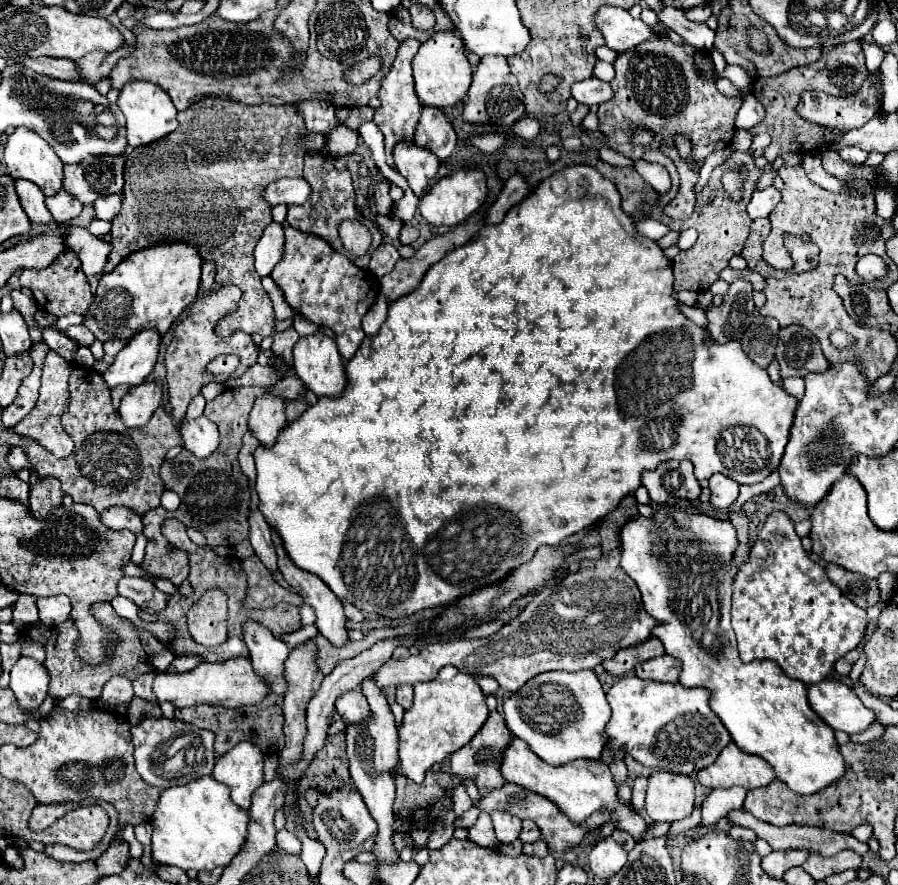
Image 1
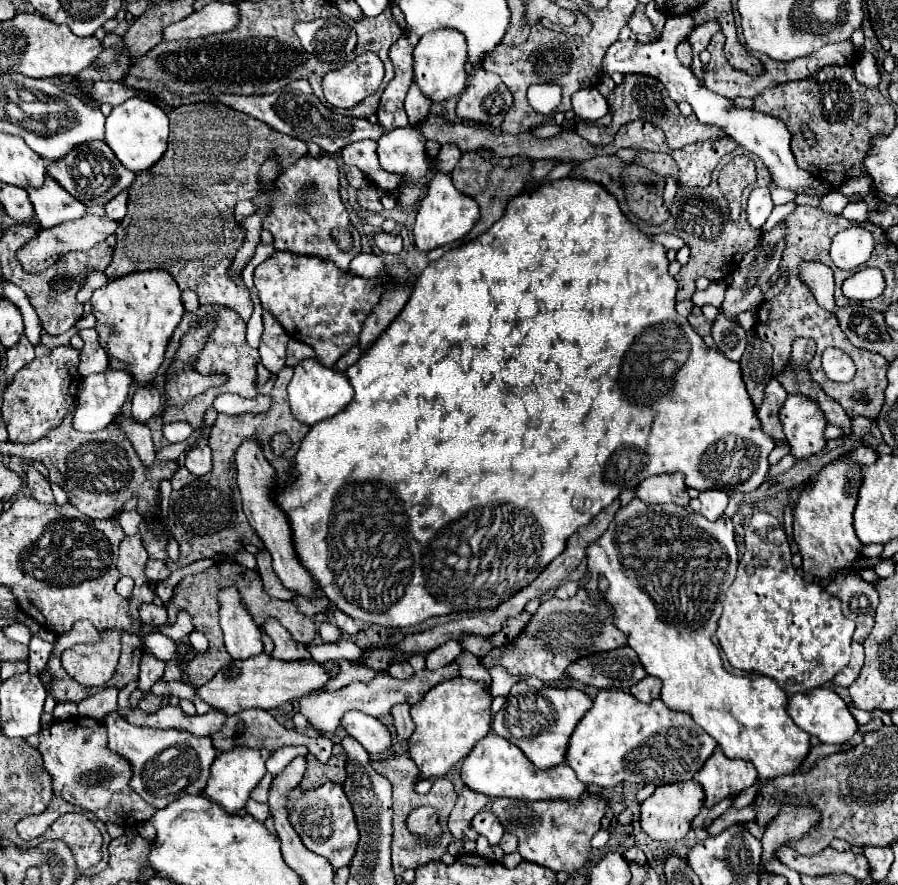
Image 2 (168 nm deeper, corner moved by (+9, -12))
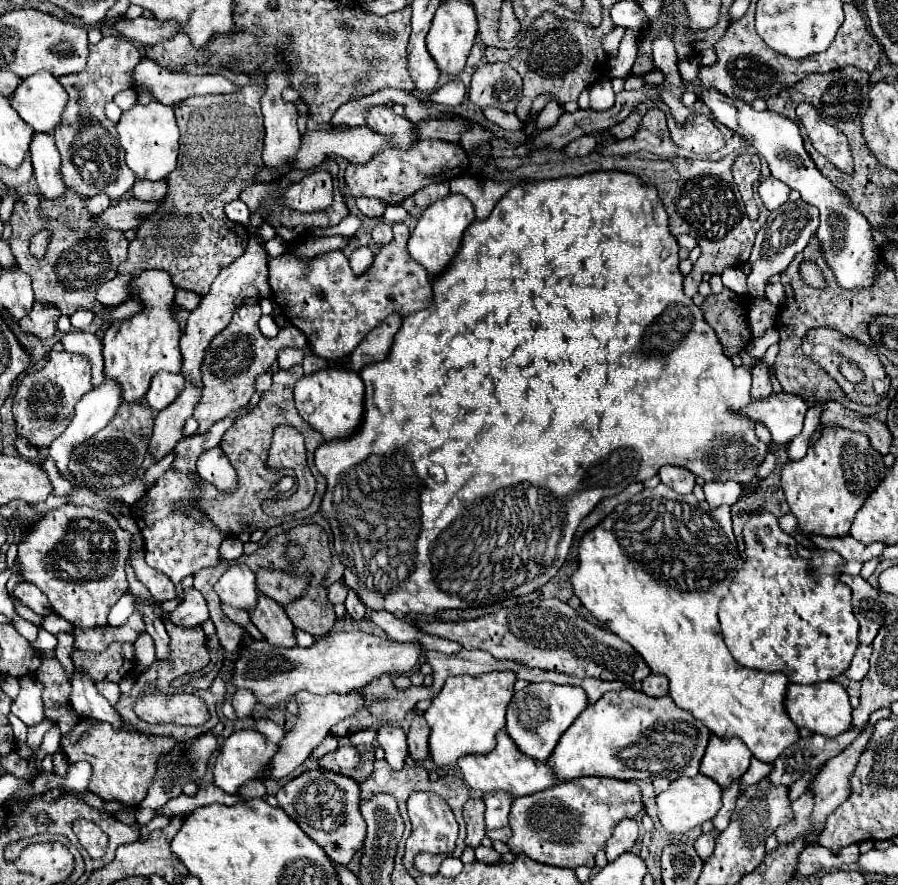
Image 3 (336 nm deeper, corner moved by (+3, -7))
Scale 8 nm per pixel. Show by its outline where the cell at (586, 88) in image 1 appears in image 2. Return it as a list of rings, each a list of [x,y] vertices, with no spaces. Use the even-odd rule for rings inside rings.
[[[583,88],[575,92],[571,102],[577,118],[585,122],[597,122],[607,114],[607,100],[599,94],[597,88]]]

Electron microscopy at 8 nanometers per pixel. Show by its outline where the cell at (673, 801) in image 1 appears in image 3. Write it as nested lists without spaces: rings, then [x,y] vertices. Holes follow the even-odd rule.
[[[681,777],[669,785],[667,791],[657,795],[657,809],[659,809],[659,821],[665,831],[669,833],[687,833],[689,829],[705,823],[707,819],[713,819],[715,813],[721,809],[721,787],[705,777]]]

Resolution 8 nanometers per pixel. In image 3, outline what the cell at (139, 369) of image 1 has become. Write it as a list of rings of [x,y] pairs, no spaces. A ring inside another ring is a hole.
[[[105,379],[101,385],[93,387],[89,393],[85,393],[79,403],[75,405],[75,415],[69,423],[69,427],[65,429],[65,433],[61,437],[57,437],[51,445],[49,445],[49,455],[55,459],[57,463],[57,469],[61,473],[65,474],[67,469],[67,463],[69,463],[69,457],[71,457],[71,451],[73,451],[73,445],[79,445],[81,441],[93,437],[93,433],[101,431],[109,419],[113,419],[113,415],[117,413],[117,407],[121,405],[121,385],[117,381],[111,381],[111,379]]]

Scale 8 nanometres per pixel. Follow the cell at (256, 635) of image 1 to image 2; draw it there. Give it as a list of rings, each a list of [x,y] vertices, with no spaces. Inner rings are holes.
[[[235,586],[223,588],[219,598],[221,630],[225,634],[225,648],[233,658],[249,658],[263,650],[261,630],[247,612],[243,598]]]

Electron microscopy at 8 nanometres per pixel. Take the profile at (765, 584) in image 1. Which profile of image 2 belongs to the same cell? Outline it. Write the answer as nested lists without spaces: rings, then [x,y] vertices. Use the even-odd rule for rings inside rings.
[[[767,512],[753,514],[749,526],[745,528],[745,552],[739,560],[737,576],[727,590],[717,628],[717,640],[729,664],[737,670],[769,676],[785,692],[809,692],[831,682],[849,664],[853,632],[855,622],[843,616],[841,602],[827,594],[821,584],[807,582],[793,568],[791,548],[779,520]]]

